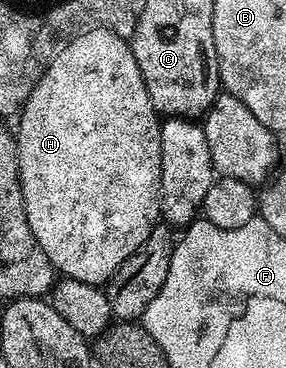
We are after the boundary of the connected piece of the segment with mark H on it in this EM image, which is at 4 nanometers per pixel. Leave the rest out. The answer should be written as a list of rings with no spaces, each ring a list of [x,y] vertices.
[[[93,28],[91,32],[81,32],[54,57],[46,68],[46,73],[36,82],[28,102],[22,107],[17,117],[16,139],[18,142],[18,169],[22,183],[24,210],[28,218],[28,226],[44,254],[63,277],[76,282],[105,285],[120,270],[120,266],[140,246],[146,244],[148,234],[159,227],[162,210],[162,191],[160,190],[160,158],[162,157],[162,126],[158,112],[152,106],[152,98],[148,98],[148,86],[144,86],[144,78],[140,74],[140,66],[136,66],[136,58],[132,54],[129,43],[114,32]]]

